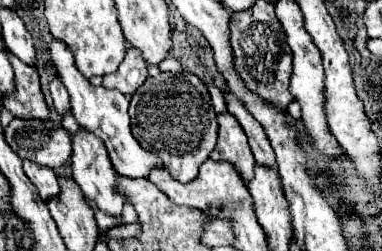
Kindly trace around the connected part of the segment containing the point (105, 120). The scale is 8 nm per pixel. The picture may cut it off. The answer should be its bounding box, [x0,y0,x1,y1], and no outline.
[50,40,162,178]

